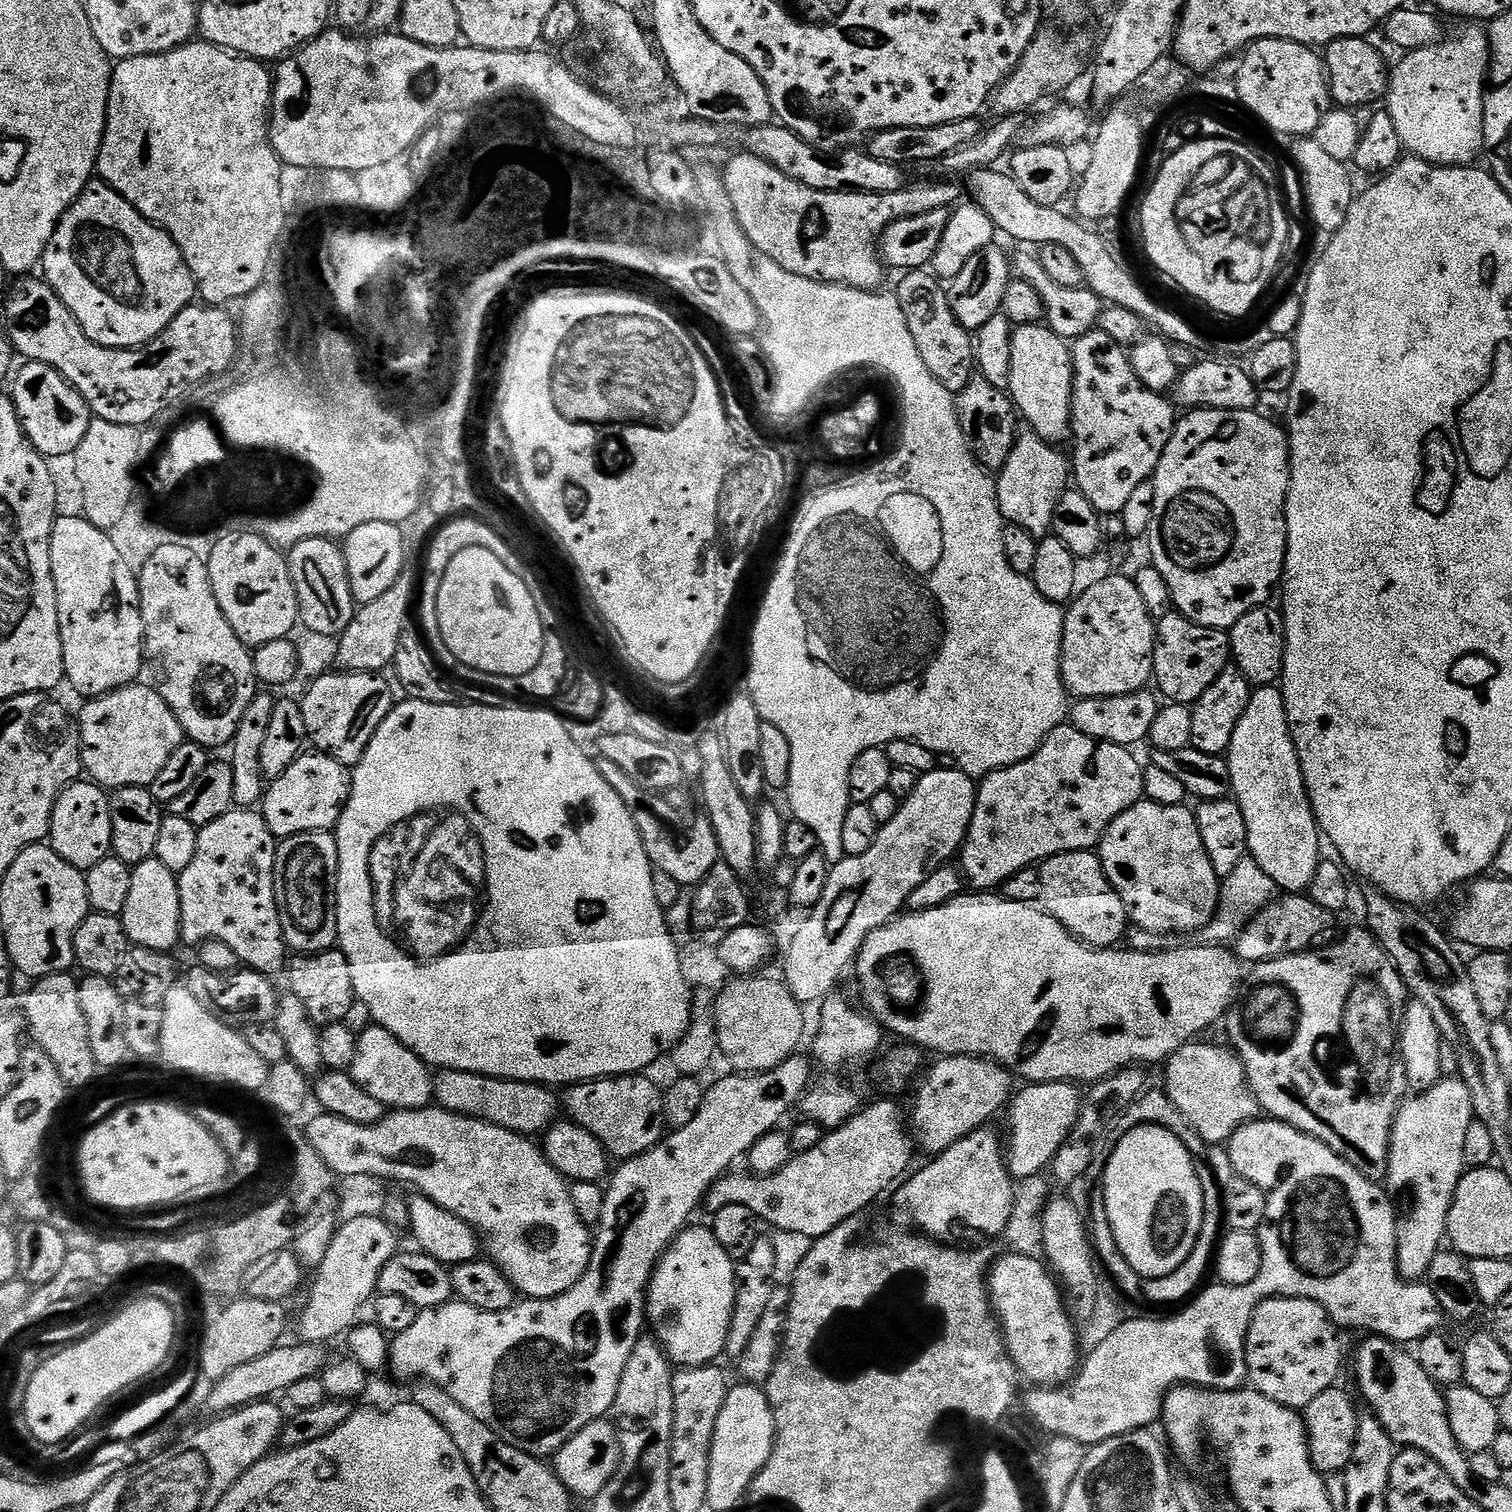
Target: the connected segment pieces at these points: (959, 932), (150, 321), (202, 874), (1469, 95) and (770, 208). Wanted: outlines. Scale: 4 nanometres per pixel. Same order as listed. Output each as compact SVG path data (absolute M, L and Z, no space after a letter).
M961 894L956 897L955 900L946 902L942 906L937 908L927 908L921 912L909 911L907 914L901 914L891 920L888 923L883 924L880 928L876 928L866 938L866 942L860 947L860 953L856 955L854 961L854 972L856 968L856 976L860 979L860 992L864 995L863 1007L867 1009L869 1013L878 1021L881 1028L884 1029L885 1033L891 1034L892 1032L896 1036L901 1036L901 1041L907 1042L909 1045L915 1046L925 1053L928 1052L940 1052L941 1057L946 1056L978 1056L981 1058L987 1058L994 1060L998 1064L1003 1064L1005 1068L1012 1070L1015 1069L1015 1064L1020 1060L1020 1076L1024 1079L1024 1082L1028 1084L1074 1084L1077 1086L1091 1086L1098 1080L1104 1080L1108 1076L1114 1075L1116 1072L1121 1072L1124 1068L1131 1068L1133 1066L1149 1066L1148 1064L1157 1064L1157 1066L1163 1065L1173 1056L1178 1049L1187 1044L1193 1043L1204 1031L1207 1030L1211 1024L1216 1024L1225 1019L1228 1014L1228 1009L1232 1007L1234 1001L1237 999L1238 993L1242 988L1242 972L1240 976L1240 968L1242 969L1241 961L1237 960L1235 951L1229 950L1224 946L1209 946L1209 947L1193 947L1186 946L1186 948L1172 948L1169 952L1131 952L1130 949L1124 947L1114 948L1089 948L1087 944L1083 944L1080 940L1077 940L1075 936L1071 936L1070 933L1061 926L1054 917L1048 912L1044 911L1043 908L1037 908L1034 904L1027 904L1026 902L1018 902L1017 900L1010 900L1003 894L972 894L976 896L967 896L967 894Z
M93 178L66 214L62 214L54 238L50 238L44 251L43 268L43 279L62 298L70 314L78 318L86 338L107 348L137 348L158 338L198 296L194 274L186 266L186 258L182 258L182 250L178 250L174 238L150 223L122 194L99 178Z
M236 808L233 811L222 814L222 818L214 818L205 828L198 831L198 847L194 850L194 858L190 861L190 866L186 866L184 872L179 873L180 881L180 901L182 902L182 926L180 927L180 939L186 945L193 944L199 946L205 940L217 940L226 942L234 954L238 954L241 965L247 966L260 972L269 978L276 978L276 975L283 973L286 968L286 945L284 943L284 922L280 919L280 907L276 905L276 846L277 837L272 835L272 831L266 826L263 815L259 811L246 808Z
M1483 27L1465 28L1468 29L1453 40L1444 38L1401 55L1388 78L1386 111L1394 118L1405 153L1438 166L1475 165L1484 146L1484 94L1490 45Z
M739 154L728 165L723 165L722 175L726 190L729 191L731 201L734 204L734 214L736 220L740 224L740 229L746 234L748 243L753 244L762 254L766 254L770 258L774 258L774 262L778 262L778 266L782 266L787 272L798 274L802 278L810 278L818 280L825 284L845 284L848 288L866 288L876 290L881 287L880 284L884 280L884 272L886 273L886 265L880 259L880 237L884 235L884 231L894 223L895 220L902 218L910 218L918 214L926 214L930 210L938 210L939 208L948 208L955 205L961 199L962 188L954 184L956 182L948 182L952 184L922 184L912 188L905 186L902 190L898 190L894 194L870 194L869 192L823 192L822 190L814 190L810 186L802 186L802 182L798 182L794 178L790 178L786 174L782 174L782 170L778 170L774 166L770 166L762 158L750 156L747 154Z

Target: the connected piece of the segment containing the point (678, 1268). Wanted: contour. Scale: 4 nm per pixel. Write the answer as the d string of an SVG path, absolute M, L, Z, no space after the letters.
M685 1227L684 1231L672 1241L663 1256L656 1263L652 1272L652 1280L648 1283L648 1302L646 1320L653 1328L664 1353L673 1365L680 1368L697 1368L703 1364L719 1361L725 1351L727 1334L730 1330L730 1318L734 1314L736 1301L736 1264L712 1233L711 1227Z

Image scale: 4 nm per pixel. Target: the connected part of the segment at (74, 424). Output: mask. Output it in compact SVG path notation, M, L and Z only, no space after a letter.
M24 362L21 365L11 381L10 395L22 430L44 457L71 457L82 438L86 438L86 430L94 419L88 403L82 394L78 394L78 390L74 390L74 386L70 386L70 382L66 382L66 378L62 378L62 374L58 374L58 370L48 364Z

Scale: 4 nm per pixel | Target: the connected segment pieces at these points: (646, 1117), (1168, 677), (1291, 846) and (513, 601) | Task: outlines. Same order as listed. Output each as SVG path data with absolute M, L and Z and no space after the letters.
M633 1074L630 1076L605 1076L603 1080L586 1080L578 1084L565 1087L562 1092L562 1108L568 1111L567 1119L571 1123L582 1126L586 1130L590 1130L590 1134L594 1134L594 1138L598 1138L598 1142L602 1142L602 1146L608 1151L609 1157L615 1158L617 1161L633 1160L636 1156L642 1155L643 1152L648 1152L654 1145L664 1139L666 1135L666 1125L664 1123L664 1092L652 1080L647 1080L647 1075Z
M1175 610L1159 617L1152 667L1154 684L1160 687L1159 695L1164 695L1163 699L1173 704L1195 704L1210 686L1214 686L1214 678L1229 667L1231 654L1230 636L1225 629L1198 626Z
M1260 686L1253 691L1246 706L1246 714L1242 714L1238 727L1234 730L1234 738L1230 738L1226 759L1232 783L1231 795L1242 810L1242 818L1246 818L1248 856L1255 859L1258 866L1273 879L1281 893L1307 893L1314 878L1314 870L1318 868L1322 859L1322 833L1317 825L1316 815L1312 813L1312 803L1304 785L1302 766L1292 741L1292 728L1286 718L1286 702L1279 687Z
M466 548L462 550L445 570L438 590L438 626L450 654L461 664L479 672L495 676L524 676L534 670L542 658L544 646L544 620L539 617L534 598L527 589L526 582L510 570L490 550Z

